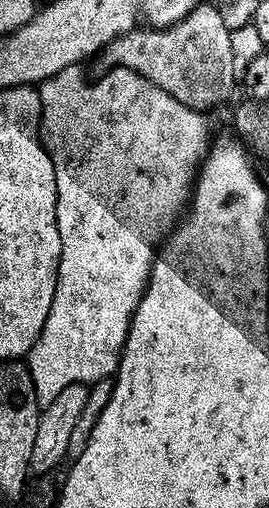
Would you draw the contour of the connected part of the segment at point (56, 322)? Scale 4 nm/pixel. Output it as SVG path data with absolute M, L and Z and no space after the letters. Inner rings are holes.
M118 67L89 87L83 72L65 71L40 88L43 138L57 174L57 224L63 241L55 305L33 352L27 356L42 408L49 407L71 385L92 385L116 376L133 318L149 288L153 264L165 240L186 218L197 176L211 150L208 118L175 101L145 76Z

